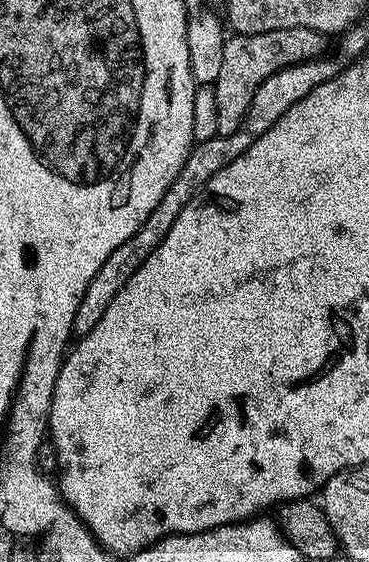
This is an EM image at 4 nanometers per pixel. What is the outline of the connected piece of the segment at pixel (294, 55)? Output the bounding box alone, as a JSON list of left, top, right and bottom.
[212,28,327,135]

